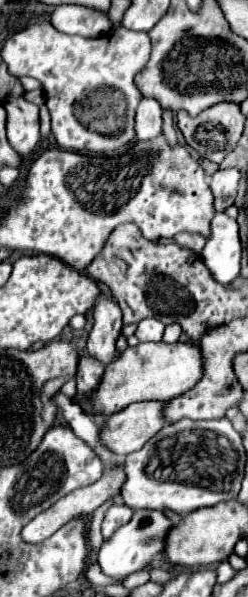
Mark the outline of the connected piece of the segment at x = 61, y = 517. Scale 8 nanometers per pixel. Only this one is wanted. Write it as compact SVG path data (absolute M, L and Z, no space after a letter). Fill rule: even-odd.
M122 463L114 469L104 469L102 477L92 483L90 487L82 487L82 489L76 489L72 493L68 493L66 497L58 499L50 509L42 511L40 515L36 515L24 529L22 529L22 539L28 541L28 543L42 543L44 539L48 539L52 533L56 533L62 525L66 525L68 521L72 521L74 517L78 515L92 515L100 505L104 505L108 499L116 497L122 489L122 481L124 481L124 469L122 469Z

